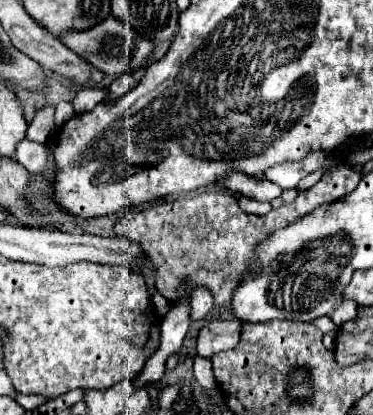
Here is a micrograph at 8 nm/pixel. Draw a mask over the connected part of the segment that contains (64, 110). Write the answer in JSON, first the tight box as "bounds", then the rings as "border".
{"bounds":[55,102,75,126],"border":[[[59,102],[55,107],[55,120],[57,120],[59,126],[65,124],[65,122],[69,122],[73,116],[75,116],[75,110],[73,110],[70,102]]]}

